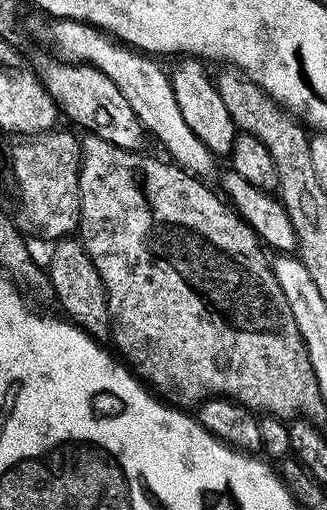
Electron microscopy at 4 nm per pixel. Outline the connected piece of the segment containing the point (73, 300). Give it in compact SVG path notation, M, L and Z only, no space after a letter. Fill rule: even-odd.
M75 236L58 239L52 246L55 247L51 250L51 263L46 263L45 269L55 293L54 301L59 302L60 308L64 310L60 311L68 322L72 322L74 326L84 330L91 338L110 339L109 300L105 292L105 284L93 264L93 260L89 260L89 252L85 252L82 242Z

